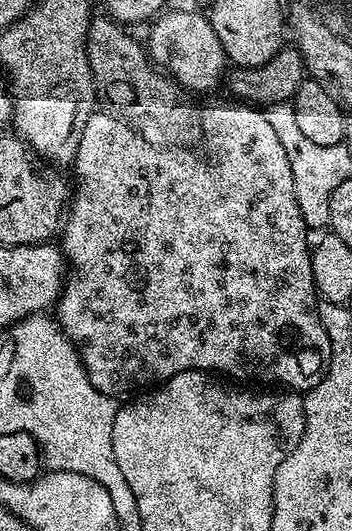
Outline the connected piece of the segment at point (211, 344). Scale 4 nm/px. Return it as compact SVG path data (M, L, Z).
M250 103L231 104L235 105L207 105L203 109L207 153L215 165L178 165L173 158L158 153L155 150L158 148L142 132L110 111L96 111L85 123L73 162L75 185L73 181L73 192L61 226L61 250L70 273L59 294L57 322L63 334L78 349L89 383L93 383L93 387L105 395L119 399L122 393L131 395L156 383L168 381L173 375L181 375L181 371L194 369L222 375L239 383L264 381L267 387L306 391L317 387L317 383L325 379L325 371L329 371L329 335L325 335L325 327L321 327L320 298L315 291L309 241L307 245L309 230L305 219L301 219L301 207L297 207L297 191L293 187L293 167L289 167L289 155L285 155L285 147L281 147L281 139L277 139L262 108Z

